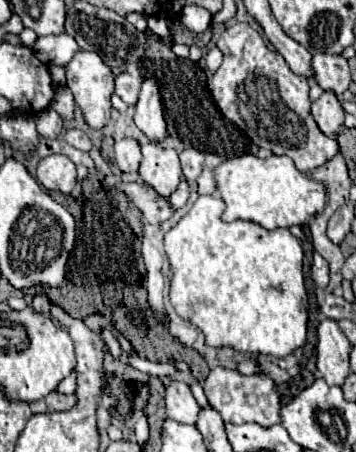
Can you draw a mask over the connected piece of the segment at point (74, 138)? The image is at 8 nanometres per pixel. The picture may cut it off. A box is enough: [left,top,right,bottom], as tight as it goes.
[64,130,92,150]

